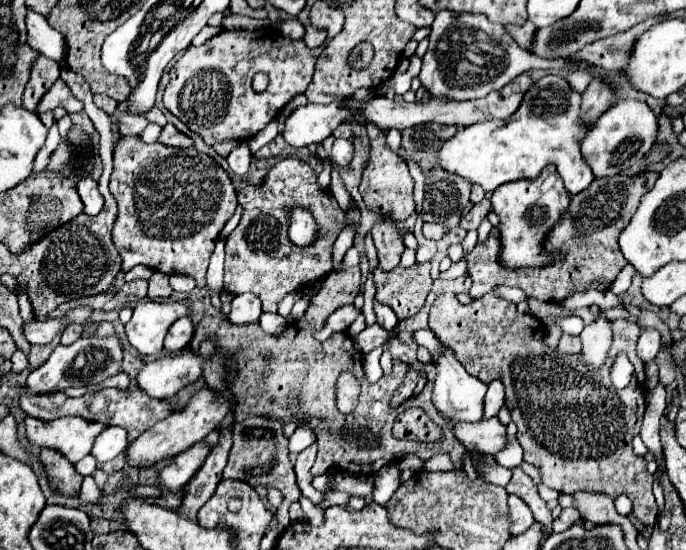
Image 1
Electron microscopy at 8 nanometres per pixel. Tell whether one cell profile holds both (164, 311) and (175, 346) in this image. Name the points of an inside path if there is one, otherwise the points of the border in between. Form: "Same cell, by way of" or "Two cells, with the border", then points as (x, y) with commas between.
Two cells, with the border (164, 349), (165, 336), (167, 335), (169, 328), (171, 328), (171, 326), (175, 323), (175, 320), (178, 320), (183, 316), (189, 316)

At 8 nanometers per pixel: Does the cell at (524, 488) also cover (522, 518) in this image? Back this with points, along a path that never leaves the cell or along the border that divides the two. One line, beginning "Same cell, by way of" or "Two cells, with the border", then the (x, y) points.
Two cells, with the border (510, 495), (515, 495), (521, 498), (521, 500), (525, 502), (525, 504), (529, 506), (529, 508), (533, 511), (536, 521)

